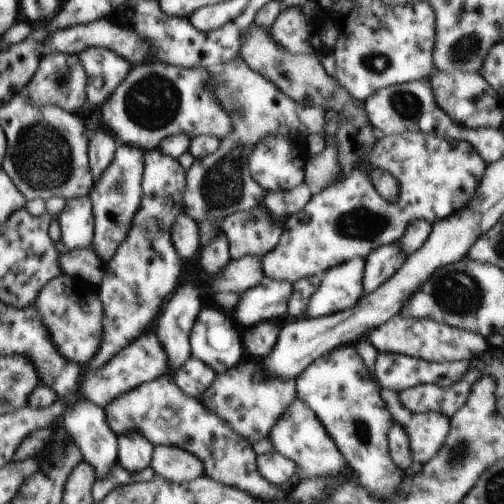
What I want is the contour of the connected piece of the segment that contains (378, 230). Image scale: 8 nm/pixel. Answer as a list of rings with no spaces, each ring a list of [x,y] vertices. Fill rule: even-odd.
[[[426,129],[386,135],[378,139],[369,151],[363,153],[363,160],[357,163],[355,169],[345,179],[324,190],[314,192],[302,210],[287,218],[278,244],[261,258],[263,273],[275,281],[295,283],[306,277],[321,276],[329,268],[350,259],[365,259],[378,247],[398,242],[412,221],[424,219],[433,225],[458,213],[476,192],[485,170],[483,158],[468,141],[448,139]],[[370,169],[384,169],[399,182],[400,192],[395,203],[378,194],[367,175]]]

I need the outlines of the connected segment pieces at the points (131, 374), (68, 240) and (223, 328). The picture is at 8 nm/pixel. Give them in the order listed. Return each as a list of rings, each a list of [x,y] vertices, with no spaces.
[[[152,331],[148,332],[148,334],[144,334],[144,338],[140,338],[140,342],[132,342],[132,346],[128,346],[128,350],[122,350],[120,354],[116,354],[116,358],[112,358],[102,370],[86,372],[84,382],[80,386],[80,392],[90,402],[104,408],[110,400],[140,386],[142,382],[150,382],[158,376],[168,375],[171,372],[171,364],[168,364],[169,360],[166,358],[166,354],[167,352],[159,338],[156,338],[156,334]]]
[[[73,198],[68,199],[64,209],[55,217],[61,226],[62,241],[69,250],[90,249],[95,234],[95,215],[94,204],[91,198]]]
[[[204,308],[200,310],[190,333],[190,344],[192,356],[202,359],[207,365],[210,365],[215,372],[224,372],[226,368],[232,368],[240,362],[242,358],[242,342],[240,334],[234,330],[234,322],[226,320],[225,310],[216,310],[214,308]]]

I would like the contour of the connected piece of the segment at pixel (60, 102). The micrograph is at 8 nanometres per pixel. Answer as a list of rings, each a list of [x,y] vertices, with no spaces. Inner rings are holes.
[[[51,52],[42,56],[42,63],[34,80],[26,86],[28,98],[36,106],[56,105],[65,111],[80,112],[86,102],[86,68],[77,54]]]

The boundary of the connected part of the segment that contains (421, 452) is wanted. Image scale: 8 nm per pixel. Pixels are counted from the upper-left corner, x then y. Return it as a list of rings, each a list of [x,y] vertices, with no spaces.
[[[383,389],[380,393],[394,422],[405,428],[413,458],[426,464],[444,446],[450,430],[449,418],[440,413],[413,413],[402,406],[393,390]]]

